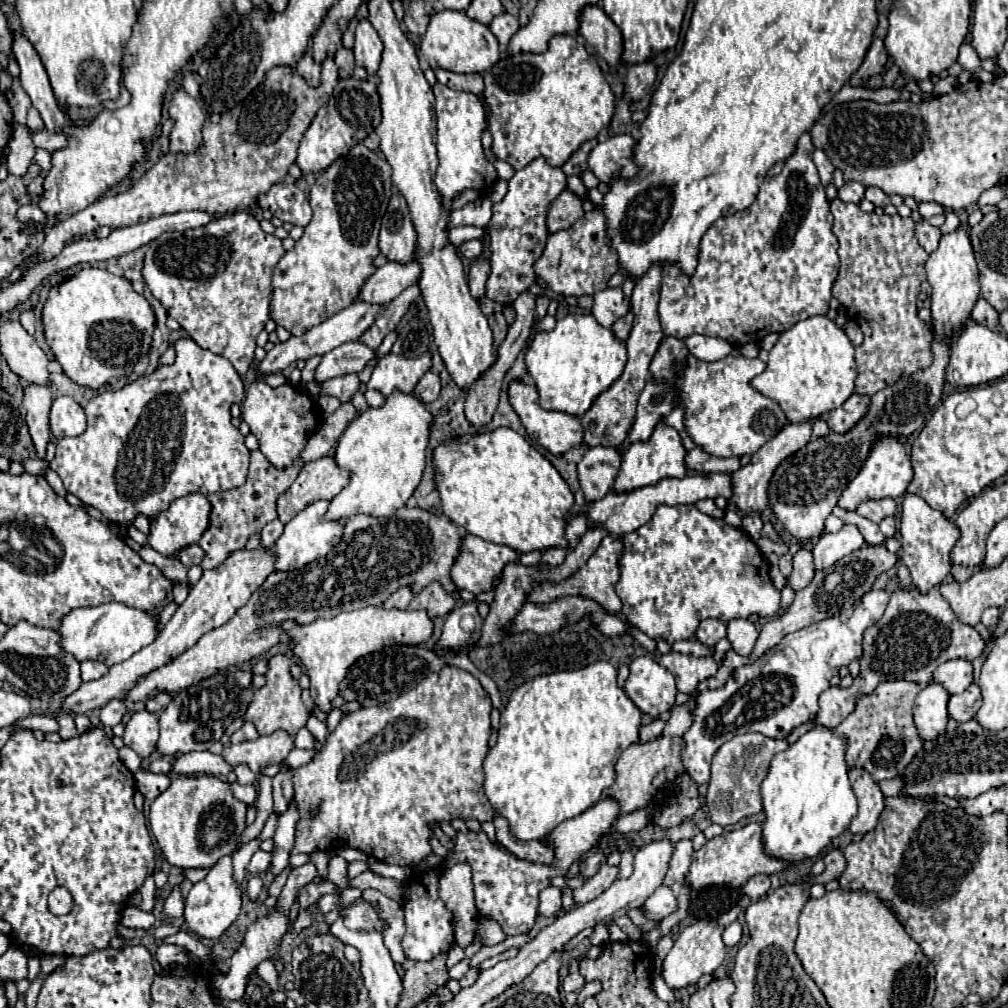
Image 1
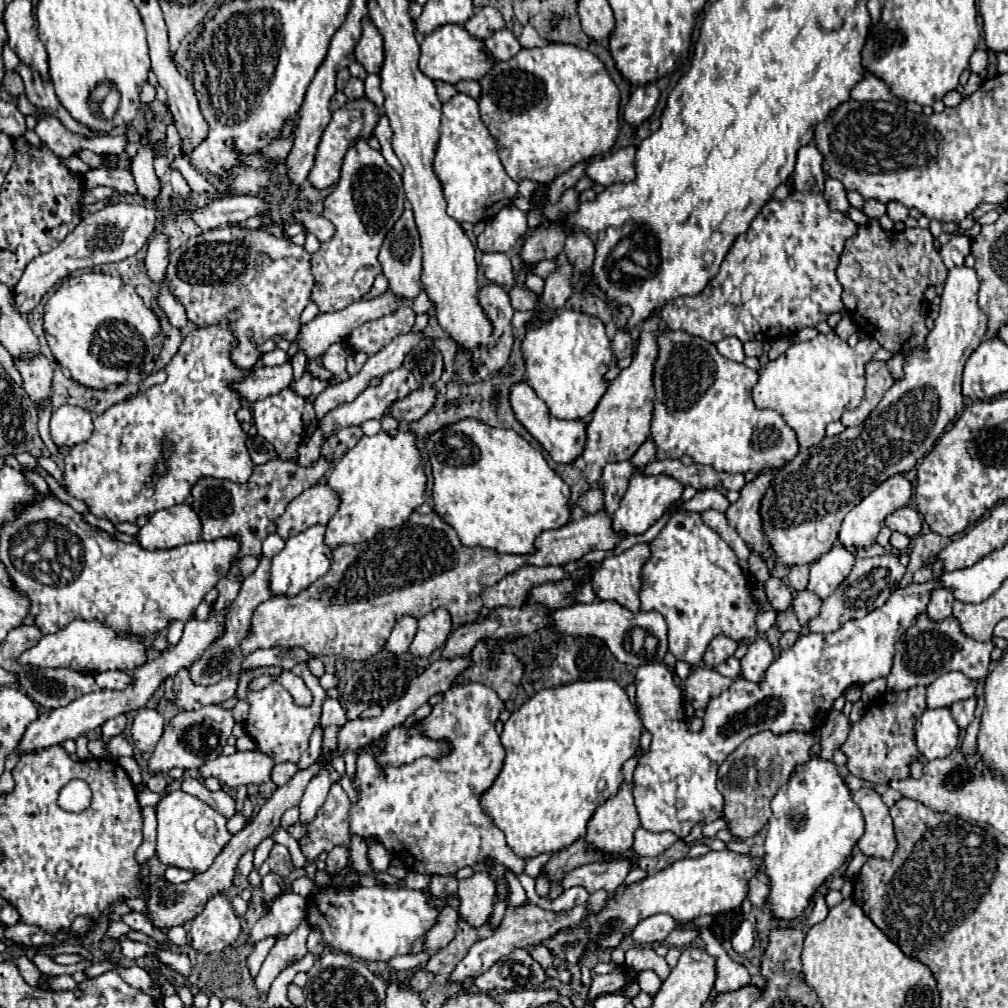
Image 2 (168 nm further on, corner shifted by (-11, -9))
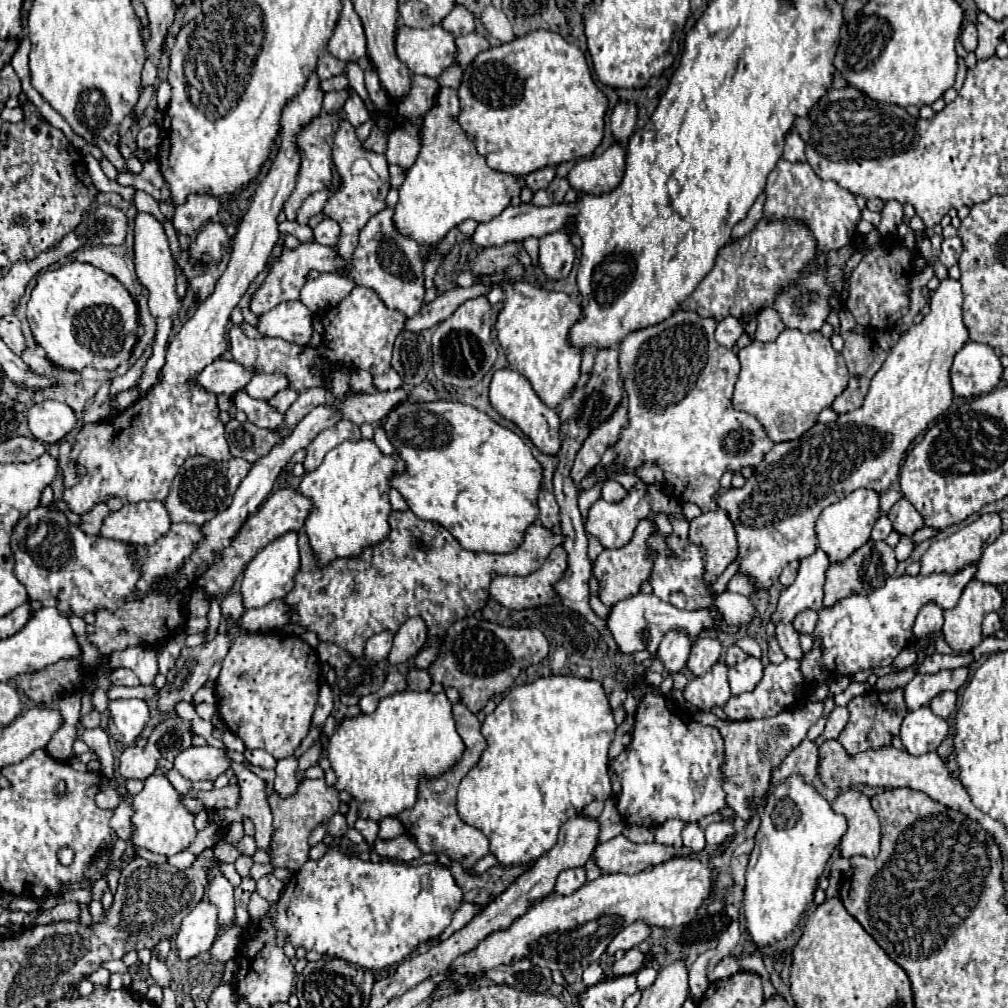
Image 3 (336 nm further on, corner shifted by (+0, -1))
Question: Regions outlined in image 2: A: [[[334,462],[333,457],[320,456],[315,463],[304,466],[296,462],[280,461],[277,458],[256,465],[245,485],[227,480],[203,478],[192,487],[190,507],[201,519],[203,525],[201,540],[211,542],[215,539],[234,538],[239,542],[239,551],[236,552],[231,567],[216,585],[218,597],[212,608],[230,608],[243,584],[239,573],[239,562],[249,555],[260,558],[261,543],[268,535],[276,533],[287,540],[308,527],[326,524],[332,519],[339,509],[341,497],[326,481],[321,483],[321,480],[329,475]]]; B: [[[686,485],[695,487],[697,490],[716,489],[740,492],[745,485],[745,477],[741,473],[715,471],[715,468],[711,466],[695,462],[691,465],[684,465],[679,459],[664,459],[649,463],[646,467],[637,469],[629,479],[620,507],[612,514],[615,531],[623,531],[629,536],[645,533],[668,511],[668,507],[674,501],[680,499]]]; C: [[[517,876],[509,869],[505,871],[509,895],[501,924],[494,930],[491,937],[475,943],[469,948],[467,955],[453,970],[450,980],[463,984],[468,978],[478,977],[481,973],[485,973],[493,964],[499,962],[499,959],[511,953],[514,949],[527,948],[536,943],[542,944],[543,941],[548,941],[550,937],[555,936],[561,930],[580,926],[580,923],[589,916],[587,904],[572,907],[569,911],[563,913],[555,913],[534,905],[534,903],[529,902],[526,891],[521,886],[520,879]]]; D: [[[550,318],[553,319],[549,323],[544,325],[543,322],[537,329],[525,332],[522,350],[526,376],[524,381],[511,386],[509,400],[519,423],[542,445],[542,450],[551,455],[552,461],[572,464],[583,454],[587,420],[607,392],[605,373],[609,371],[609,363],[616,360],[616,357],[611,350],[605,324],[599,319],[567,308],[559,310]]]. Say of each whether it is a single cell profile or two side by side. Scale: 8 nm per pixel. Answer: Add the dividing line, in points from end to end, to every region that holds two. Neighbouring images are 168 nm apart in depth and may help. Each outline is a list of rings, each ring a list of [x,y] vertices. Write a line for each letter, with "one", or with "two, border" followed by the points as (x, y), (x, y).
A: two, border (320, 482), (305, 488), (286, 505), (276, 519), (276, 532)
B: two, border (639, 470), (647, 474), (664, 472), (685, 485)
C: one
D: two, border (525, 379), (554, 416), (565, 419), (578, 418), (586, 421)

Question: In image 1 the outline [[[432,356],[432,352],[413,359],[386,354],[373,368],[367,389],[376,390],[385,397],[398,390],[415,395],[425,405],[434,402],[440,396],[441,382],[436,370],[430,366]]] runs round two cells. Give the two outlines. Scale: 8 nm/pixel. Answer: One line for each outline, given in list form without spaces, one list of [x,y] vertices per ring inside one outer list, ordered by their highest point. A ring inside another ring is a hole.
[[[432,352],[413,359],[386,354],[373,368],[370,381],[366,383],[367,389],[376,390],[385,397],[395,390],[411,394],[425,372],[433,370],[433,366],[430,366],[432,356]]]
[[[433,369],[425,372],[424,376],[412,389],[411,394],[415,395],[415,398],[418,398],[423,404],[428,405],[440,396],[440,391],[440,377],[438,377],[436,370]]]

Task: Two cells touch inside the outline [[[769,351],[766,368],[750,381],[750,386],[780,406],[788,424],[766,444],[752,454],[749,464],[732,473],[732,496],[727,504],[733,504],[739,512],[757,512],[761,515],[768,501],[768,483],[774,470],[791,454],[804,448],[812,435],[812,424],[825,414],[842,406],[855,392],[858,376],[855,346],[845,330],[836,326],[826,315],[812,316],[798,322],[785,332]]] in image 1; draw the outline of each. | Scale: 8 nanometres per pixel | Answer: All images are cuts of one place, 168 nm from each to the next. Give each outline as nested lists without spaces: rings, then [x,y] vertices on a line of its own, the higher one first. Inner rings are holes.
[[[826,315],[812,316],[798,322],[785,332],[780,333],[780,339],[769,351],[766,368],[750,381],[750,386],[767,398],[772,398],[780,406],[788,419],[788,423],[804,424],[842,406],[851,394],[855,392],[855,382],[858,376],[855,361],[855,346],[846,335],[845,330],[836,326]]]
[[[815,418],[804,424],[788,423],[772,440],[768,440],[766,444],[758,448],[758,450],[751,455],[752,460],[750,460],[749,464],[742,466],[737,472],[732,473],[732,496],[730,499],[727,499],[727,504],[733,504],[740,510],[739,512],[757,512],[758,515],[761,515],[766,506],[769,505],[768,483],[770,483],[770,478],[774,475],[774,470],[776,470],[778,465],[788,458],[788,456],[798,452],[798,450],[808,444],[808,441],[810,441],[812,437],[812,424],[818,419],[819,418]]]

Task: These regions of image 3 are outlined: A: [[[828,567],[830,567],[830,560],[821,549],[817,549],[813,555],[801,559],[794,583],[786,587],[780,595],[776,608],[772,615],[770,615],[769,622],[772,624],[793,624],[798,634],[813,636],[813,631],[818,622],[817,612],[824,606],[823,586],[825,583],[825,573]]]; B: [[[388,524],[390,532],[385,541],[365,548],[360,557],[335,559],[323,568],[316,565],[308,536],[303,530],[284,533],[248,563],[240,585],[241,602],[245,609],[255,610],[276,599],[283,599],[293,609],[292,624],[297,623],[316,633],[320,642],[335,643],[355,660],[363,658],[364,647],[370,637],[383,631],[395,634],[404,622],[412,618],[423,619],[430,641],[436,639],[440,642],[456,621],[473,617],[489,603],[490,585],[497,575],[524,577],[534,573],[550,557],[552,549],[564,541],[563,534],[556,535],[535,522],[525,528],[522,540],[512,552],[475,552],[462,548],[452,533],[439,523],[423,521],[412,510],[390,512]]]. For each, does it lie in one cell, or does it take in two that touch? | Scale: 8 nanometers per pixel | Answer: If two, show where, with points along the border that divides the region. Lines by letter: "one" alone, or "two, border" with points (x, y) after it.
A: two, border (817, 611), (803, 610), (793, 620), (793, 623)
B: two, border (297, 532), (297, 548), (300, 563), (294, 575), (293, 585), (283, 598)

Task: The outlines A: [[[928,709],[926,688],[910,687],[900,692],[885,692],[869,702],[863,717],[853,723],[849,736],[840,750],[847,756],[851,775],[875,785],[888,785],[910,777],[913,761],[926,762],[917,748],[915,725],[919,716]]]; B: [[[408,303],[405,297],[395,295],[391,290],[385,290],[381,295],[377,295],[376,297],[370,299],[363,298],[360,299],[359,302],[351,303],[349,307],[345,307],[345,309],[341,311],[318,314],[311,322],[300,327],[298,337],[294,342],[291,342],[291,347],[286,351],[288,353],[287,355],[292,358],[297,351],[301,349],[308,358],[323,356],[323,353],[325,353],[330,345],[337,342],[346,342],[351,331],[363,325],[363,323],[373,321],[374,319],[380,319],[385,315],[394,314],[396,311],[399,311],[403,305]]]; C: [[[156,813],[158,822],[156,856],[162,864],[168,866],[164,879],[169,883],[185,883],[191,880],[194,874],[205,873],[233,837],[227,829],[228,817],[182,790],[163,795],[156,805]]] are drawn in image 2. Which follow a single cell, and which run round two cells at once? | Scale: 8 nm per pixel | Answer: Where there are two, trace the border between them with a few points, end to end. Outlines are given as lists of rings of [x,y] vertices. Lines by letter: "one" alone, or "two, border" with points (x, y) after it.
A: one
B: one
C: two, border (168, 866), (178, 866), (189, 870), (193, 874)

